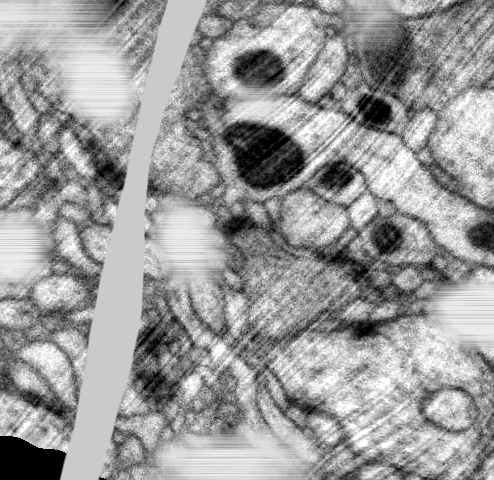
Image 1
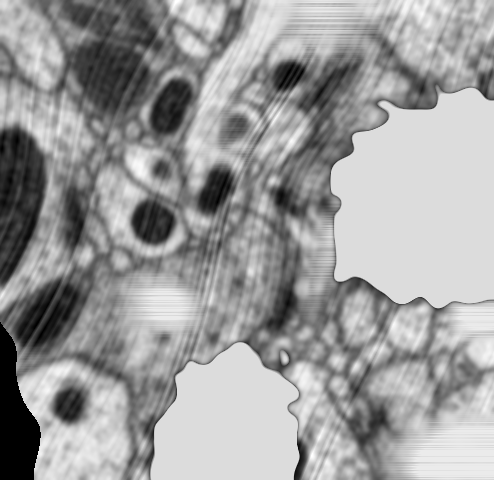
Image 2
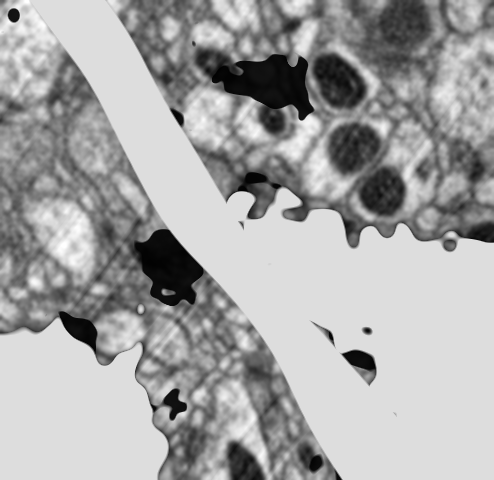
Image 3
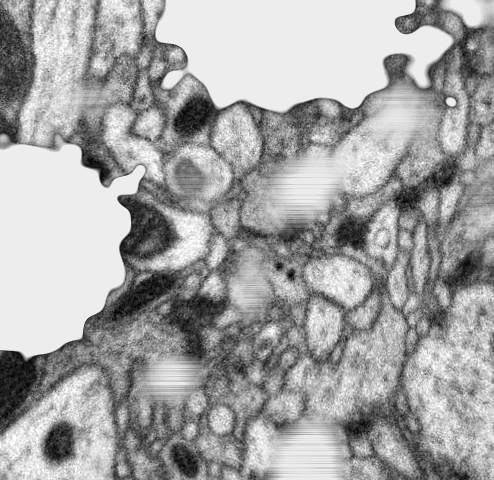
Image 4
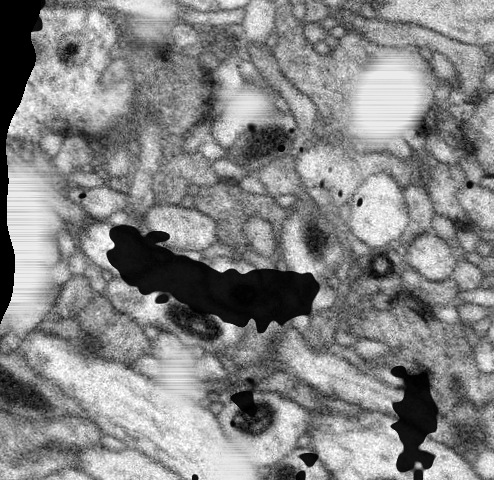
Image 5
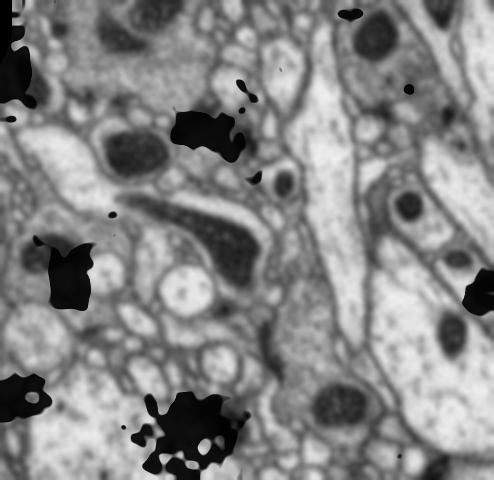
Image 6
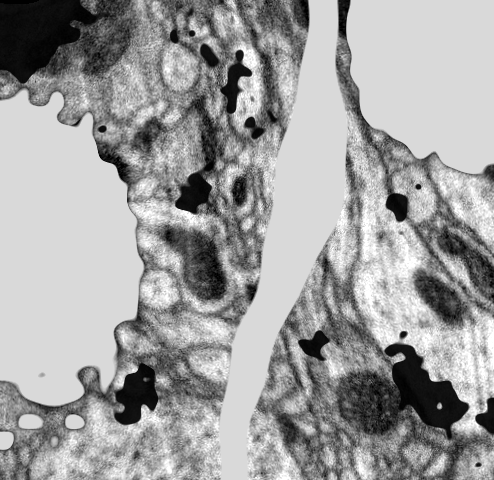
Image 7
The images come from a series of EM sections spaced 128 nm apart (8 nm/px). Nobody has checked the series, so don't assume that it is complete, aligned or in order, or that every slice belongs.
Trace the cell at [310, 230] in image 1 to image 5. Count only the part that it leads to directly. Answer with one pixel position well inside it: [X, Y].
[185, 228]

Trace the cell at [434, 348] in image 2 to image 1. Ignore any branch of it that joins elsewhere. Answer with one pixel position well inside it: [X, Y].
[128, 404]

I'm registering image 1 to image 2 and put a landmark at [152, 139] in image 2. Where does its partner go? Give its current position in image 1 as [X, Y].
[343, 87]

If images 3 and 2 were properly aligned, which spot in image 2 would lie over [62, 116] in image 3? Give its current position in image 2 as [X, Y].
[409, 79]

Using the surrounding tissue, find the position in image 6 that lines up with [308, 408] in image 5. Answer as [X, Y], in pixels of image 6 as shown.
[389, 265]

